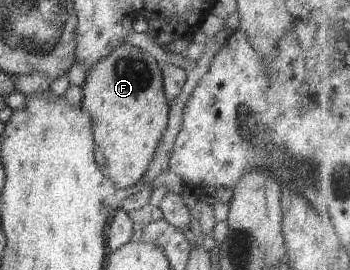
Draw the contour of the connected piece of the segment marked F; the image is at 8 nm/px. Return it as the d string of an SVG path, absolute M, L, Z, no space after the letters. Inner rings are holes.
M118 45L108 56L94 63L86 74L83 94L79 98L81 107L90 115L93 122L93 135L96 147L104 153L108 178L114 186L124 189L141 180L154 156L157 144L167 127L169 103L164 89L161 64L135 45Z

